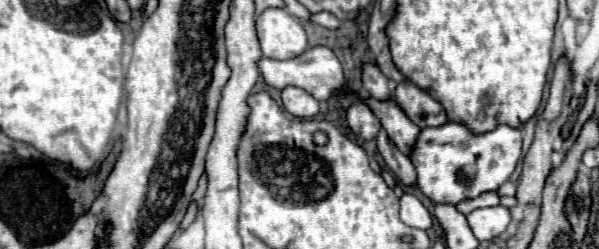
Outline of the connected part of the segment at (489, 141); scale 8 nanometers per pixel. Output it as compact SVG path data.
M460 123L426 127L420 131L410 157L418 173L418 187L434 203L460 203L462 199L496 191L510 179L522 153L522 142L522 131L508 125L498 125L484 135L474 135Z

